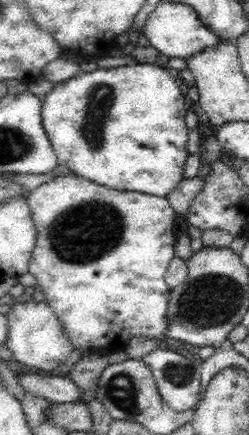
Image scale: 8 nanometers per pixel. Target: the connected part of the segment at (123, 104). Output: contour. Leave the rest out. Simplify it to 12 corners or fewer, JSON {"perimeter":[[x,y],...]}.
{"perimeter":[[159,65],[54,84],[57,162],[118,191],[183,179],[188,99]]}

